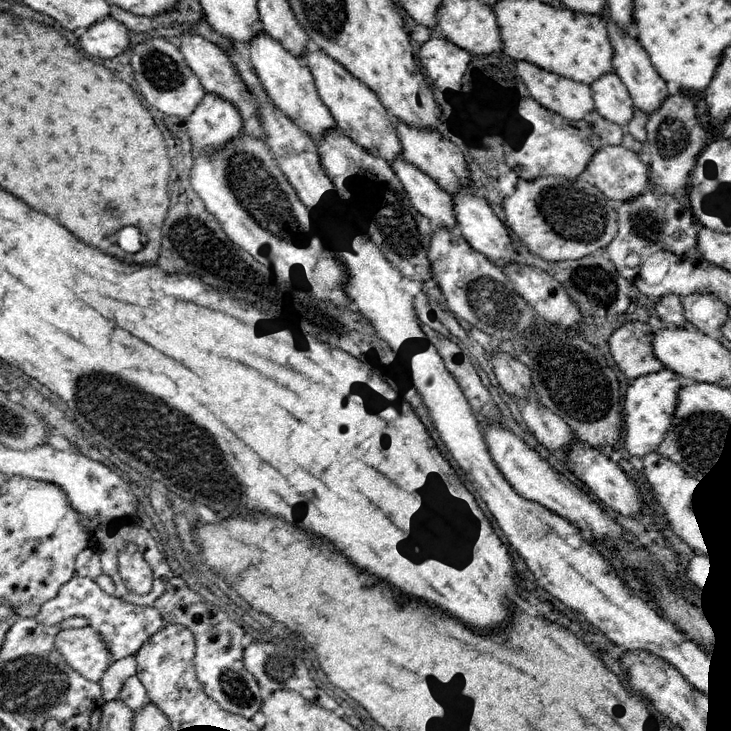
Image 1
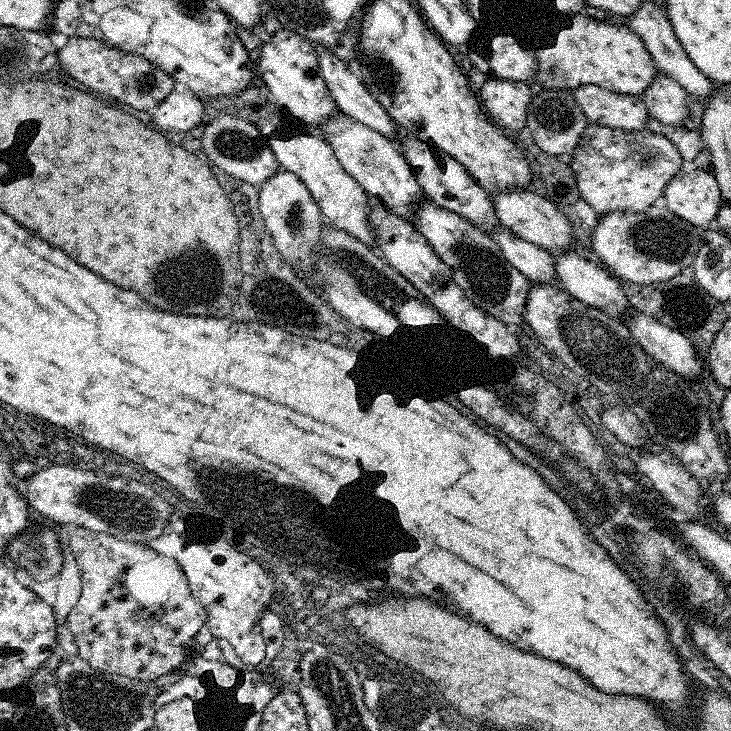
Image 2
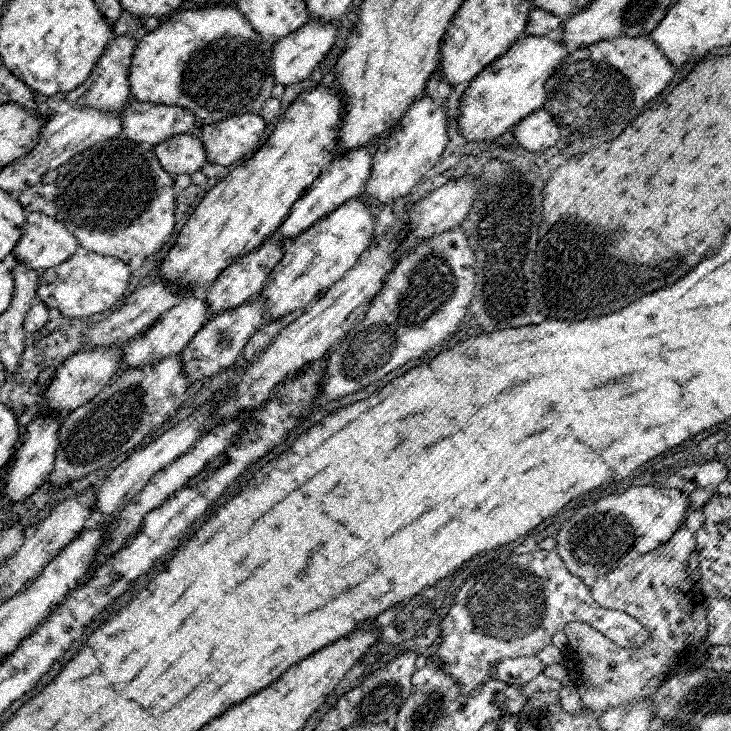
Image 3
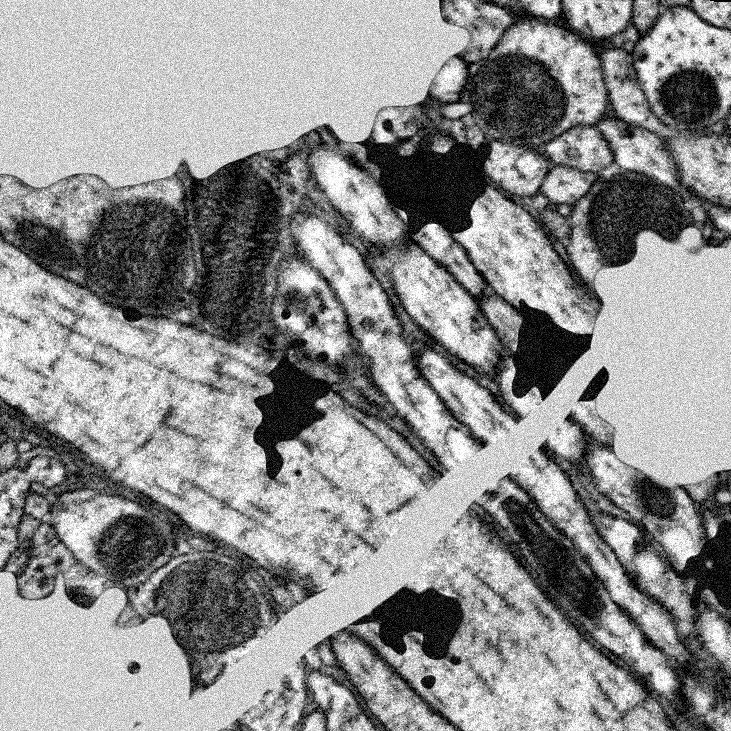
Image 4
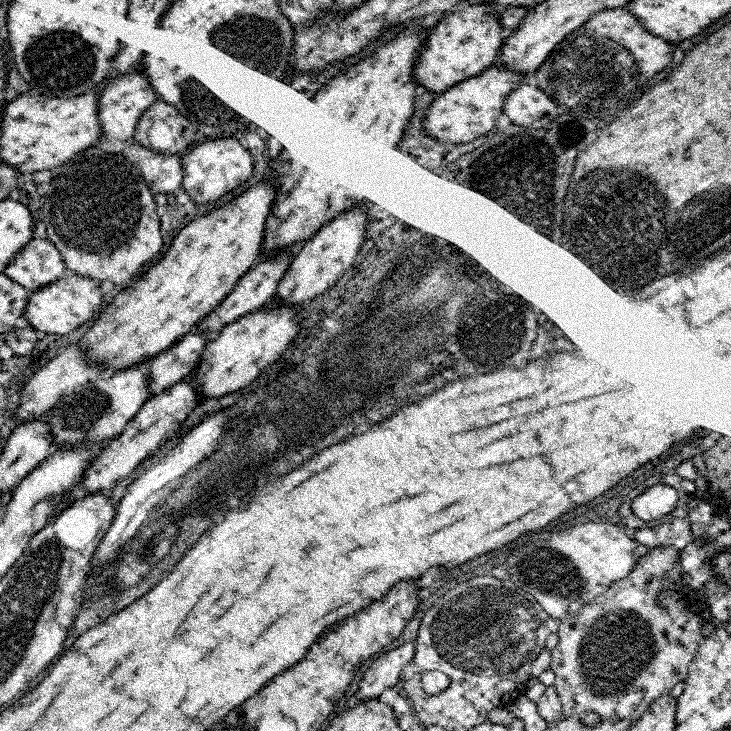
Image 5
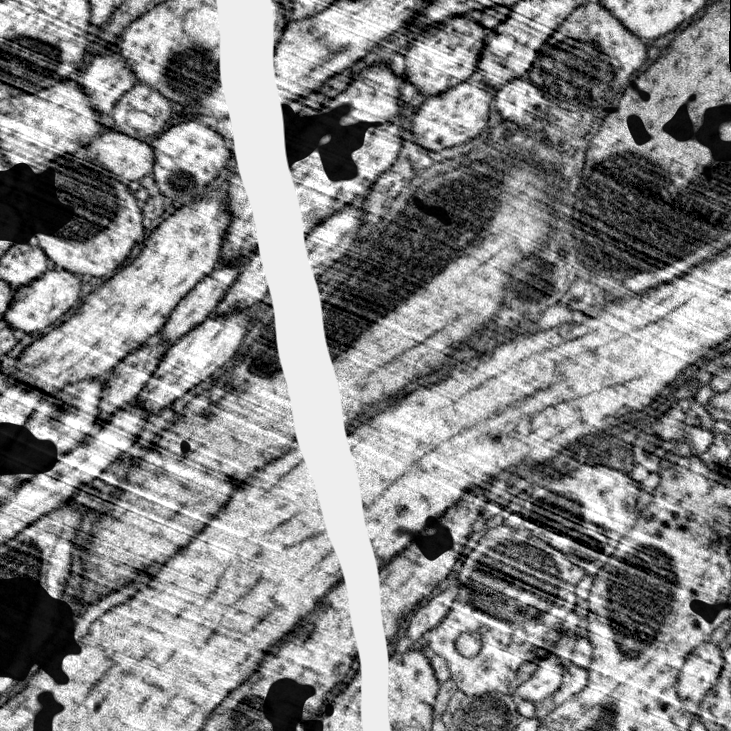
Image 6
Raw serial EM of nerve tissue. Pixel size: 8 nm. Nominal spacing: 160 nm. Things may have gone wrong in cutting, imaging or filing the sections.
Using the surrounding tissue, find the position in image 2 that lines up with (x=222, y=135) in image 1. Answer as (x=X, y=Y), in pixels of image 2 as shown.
(x=287, y=195)

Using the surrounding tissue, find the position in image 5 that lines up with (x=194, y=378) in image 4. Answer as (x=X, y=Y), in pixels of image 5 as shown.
(x=514, y=408)

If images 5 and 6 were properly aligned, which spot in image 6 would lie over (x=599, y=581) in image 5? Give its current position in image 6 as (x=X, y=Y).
(x=628, y=526)

